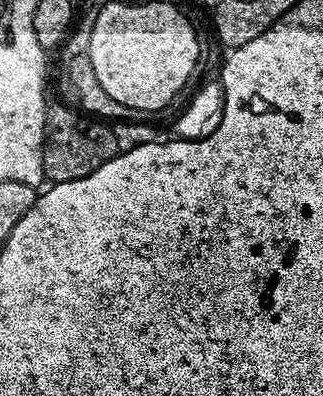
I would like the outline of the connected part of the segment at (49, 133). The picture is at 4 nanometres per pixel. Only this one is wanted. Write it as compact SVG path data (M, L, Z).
M48 105L43 133L43 177L48 183L81 180L81 176L97 172L101 164L113 160L120 153L116 131L110 130L106 121L75 110L67 106Z

